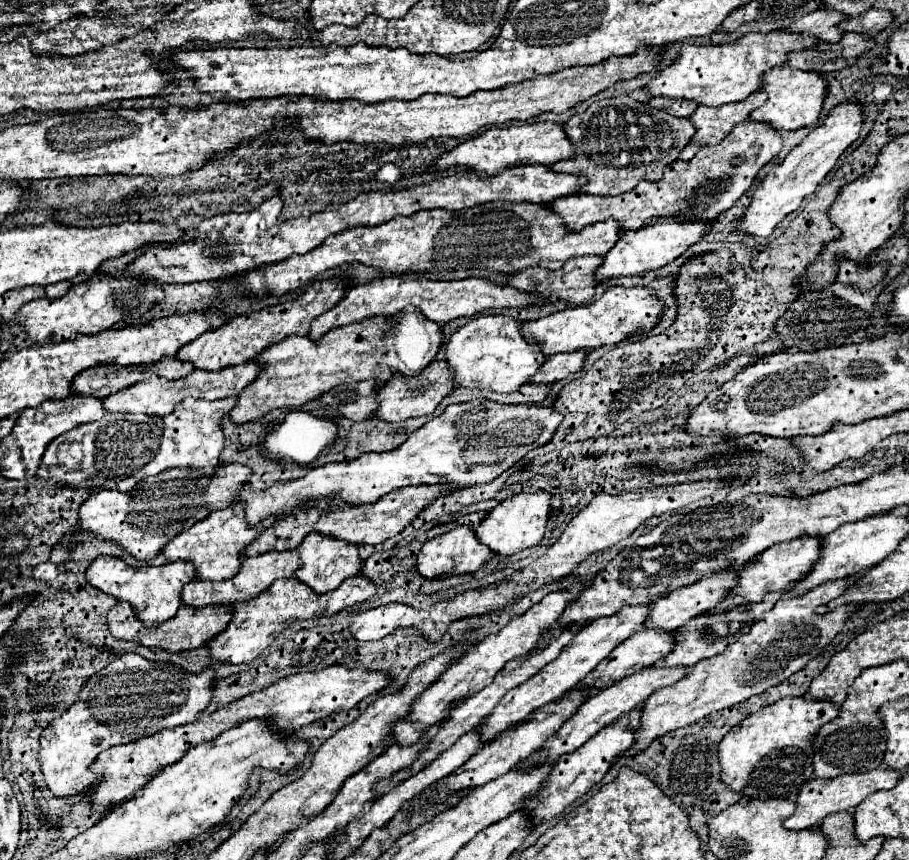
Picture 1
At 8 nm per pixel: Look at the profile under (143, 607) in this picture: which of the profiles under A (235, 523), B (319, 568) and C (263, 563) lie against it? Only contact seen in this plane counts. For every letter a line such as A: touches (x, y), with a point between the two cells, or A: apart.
A: touches (189, 563)
B: apart
C: touches (182, 589)

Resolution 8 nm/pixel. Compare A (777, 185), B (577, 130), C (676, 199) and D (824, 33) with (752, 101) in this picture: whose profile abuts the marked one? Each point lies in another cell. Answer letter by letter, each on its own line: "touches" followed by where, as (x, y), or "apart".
A: apart
B: touches (691, 136)
C: touches (714, 143)
D: apart

